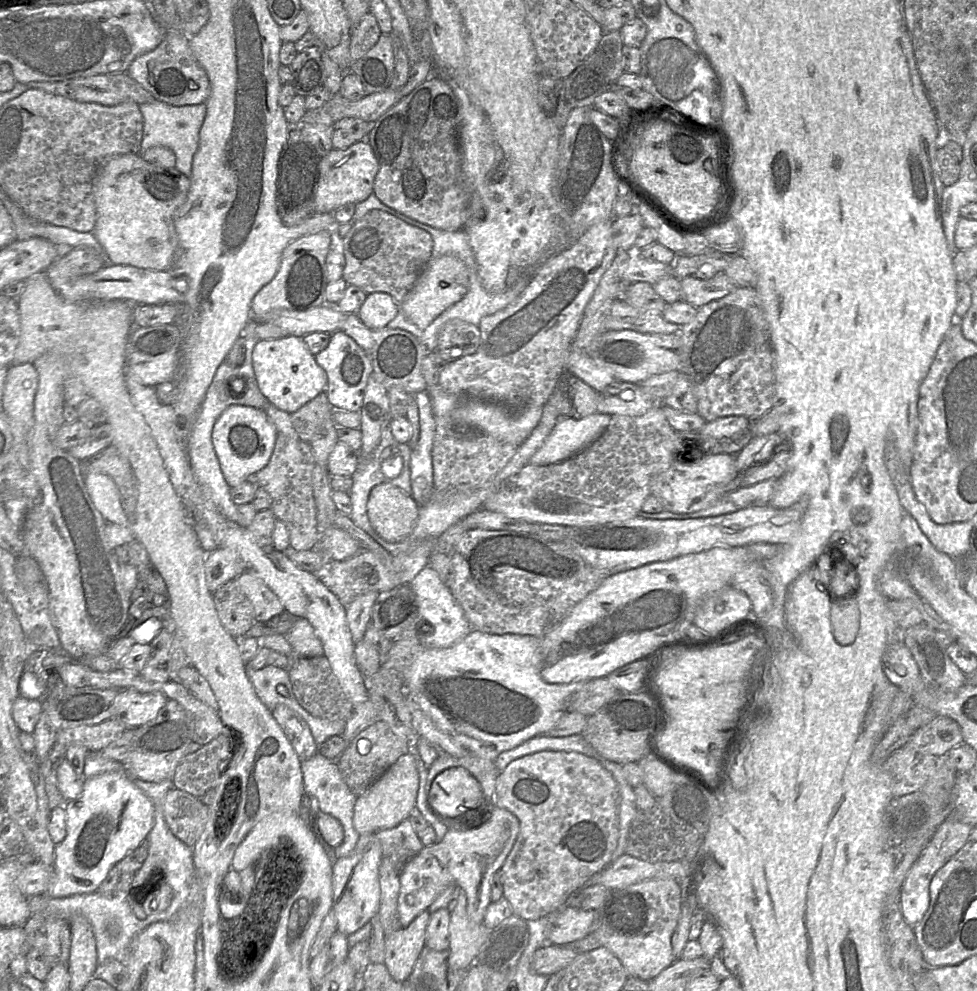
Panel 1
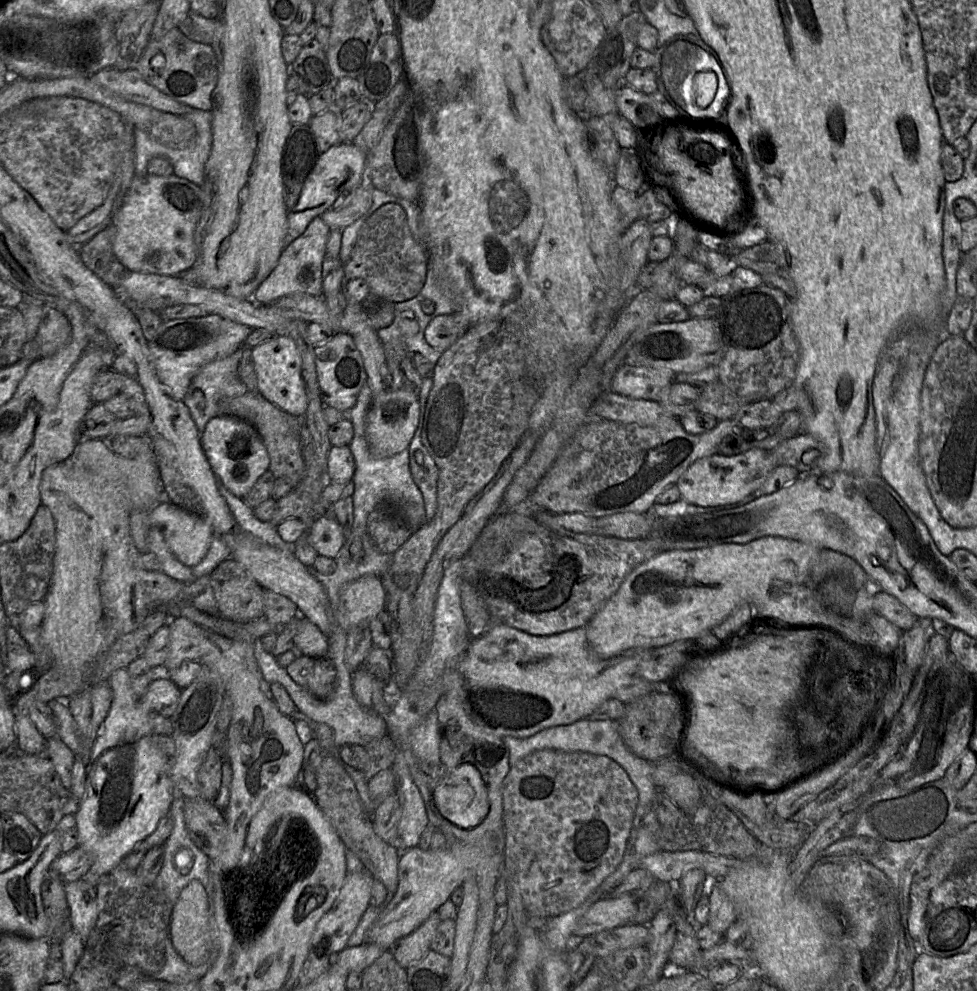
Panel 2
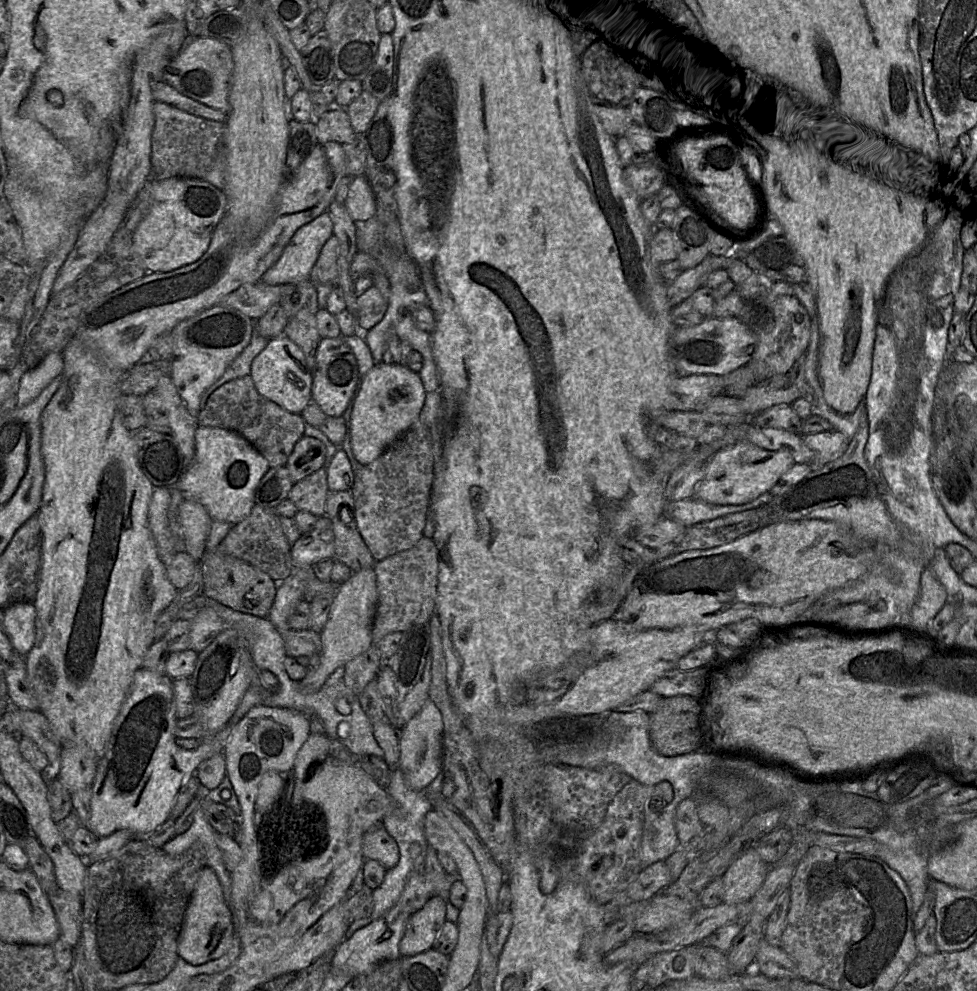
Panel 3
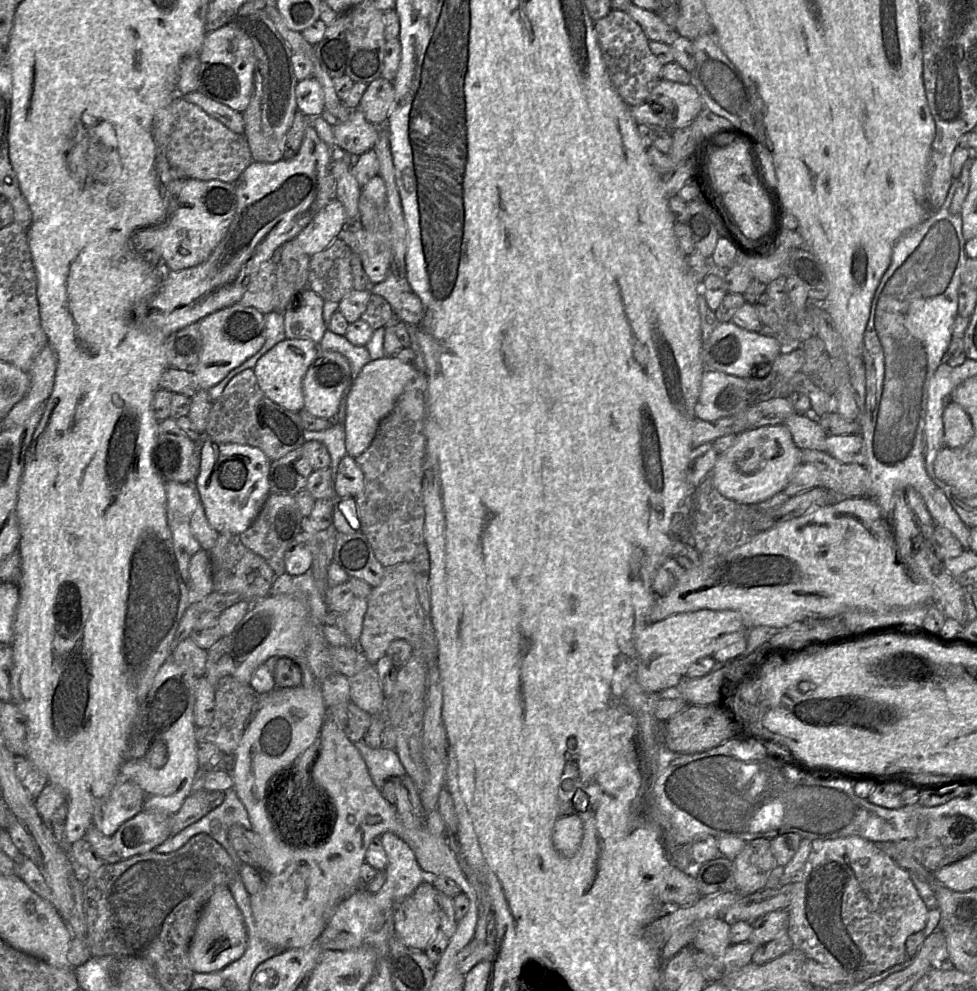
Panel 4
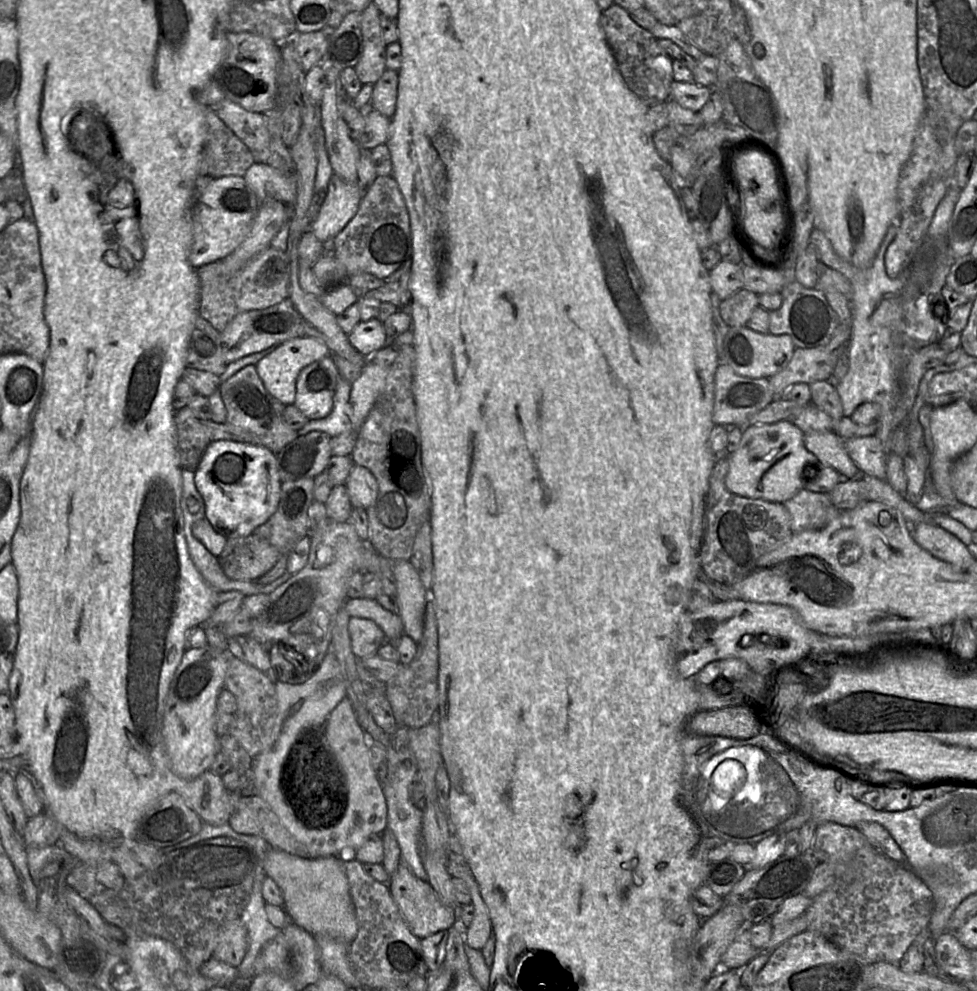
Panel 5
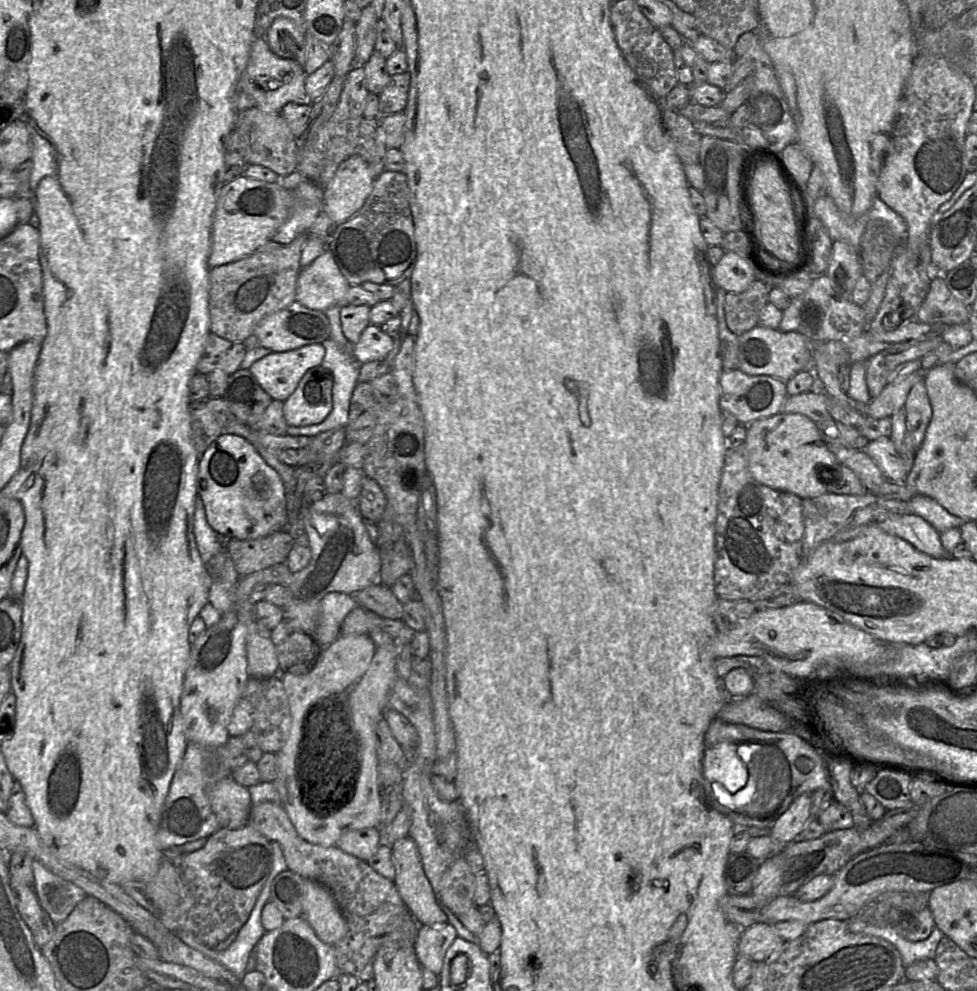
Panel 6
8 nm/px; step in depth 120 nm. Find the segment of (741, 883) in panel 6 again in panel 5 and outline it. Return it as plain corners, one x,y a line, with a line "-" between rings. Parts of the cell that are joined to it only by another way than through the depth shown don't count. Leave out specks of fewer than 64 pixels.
730,858
712,862
705,883
721,897
728,895
733,887
744,877
748,867

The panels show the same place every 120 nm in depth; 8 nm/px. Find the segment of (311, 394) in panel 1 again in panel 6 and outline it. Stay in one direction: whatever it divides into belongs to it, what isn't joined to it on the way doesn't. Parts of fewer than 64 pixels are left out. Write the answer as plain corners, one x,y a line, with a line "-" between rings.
322,343
282,352
271,351
255,361
249,369
273,400
284,402
296,390
307,370
321,365
325,354

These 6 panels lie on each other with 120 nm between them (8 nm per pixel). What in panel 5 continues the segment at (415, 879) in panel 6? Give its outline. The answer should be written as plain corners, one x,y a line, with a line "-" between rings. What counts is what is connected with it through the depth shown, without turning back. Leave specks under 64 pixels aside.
403,862
391,877
389,889
404,921
420,940
440,931
448,931
457,919
455,909
443,904
431,884
417,878

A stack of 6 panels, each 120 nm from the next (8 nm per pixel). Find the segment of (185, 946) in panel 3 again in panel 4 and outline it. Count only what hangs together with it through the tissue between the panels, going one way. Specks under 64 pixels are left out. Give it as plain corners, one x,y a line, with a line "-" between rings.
219,887
202,908
189,946
189,960
194,972
220,971
243,956
248,935
244,918
229,887

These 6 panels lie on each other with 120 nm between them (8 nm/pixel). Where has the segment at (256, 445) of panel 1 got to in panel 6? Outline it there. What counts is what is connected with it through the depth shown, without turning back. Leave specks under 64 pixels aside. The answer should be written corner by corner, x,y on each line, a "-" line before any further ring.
222,433
200,456
197,492
210,527
223,539
251,540
283,531
288,523
285,486
246,438

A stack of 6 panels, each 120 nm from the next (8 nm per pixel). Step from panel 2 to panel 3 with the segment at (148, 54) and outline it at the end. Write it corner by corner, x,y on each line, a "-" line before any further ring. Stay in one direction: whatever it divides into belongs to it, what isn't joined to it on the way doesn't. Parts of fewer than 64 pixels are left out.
189,33
177,56
165,67
162,80
182,95
228,113
233,68
234,61
230,45
213,38
193,36

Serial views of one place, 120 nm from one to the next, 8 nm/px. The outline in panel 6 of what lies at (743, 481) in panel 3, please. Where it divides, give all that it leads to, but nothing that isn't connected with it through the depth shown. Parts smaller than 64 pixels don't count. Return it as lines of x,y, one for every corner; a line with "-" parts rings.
778,413
750,423
744,443
749,453
750,473
758,483
793,493
801,499
828,493
826,484
834,480
835,475
828,479
827,474
823,481
818,472
822,468
831,468
834,472
841,466
822,438
816,422
799,413

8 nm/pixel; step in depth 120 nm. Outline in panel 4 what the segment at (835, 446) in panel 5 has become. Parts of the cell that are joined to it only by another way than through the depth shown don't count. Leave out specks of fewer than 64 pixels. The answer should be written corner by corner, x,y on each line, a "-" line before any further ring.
794,413
783,424
790,430
798,448
826,451
827,435
813,415

